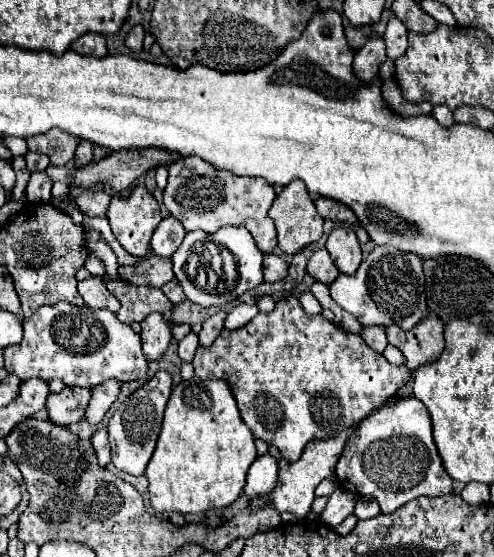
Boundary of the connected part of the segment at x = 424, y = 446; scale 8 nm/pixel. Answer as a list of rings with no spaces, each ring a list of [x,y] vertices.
[[[396,397],[394,401],[384,403],[354,429],[338,459],[336,479],[342,489],[348,489],[350,493],[356,493],[364,499],[376,499],[380,503],[382,513],[394,513],[404,503],[420,495],[436,497],[452,493],[452,477],[446,473],[444,463],[434,445],[428,409],[416,397]]]

